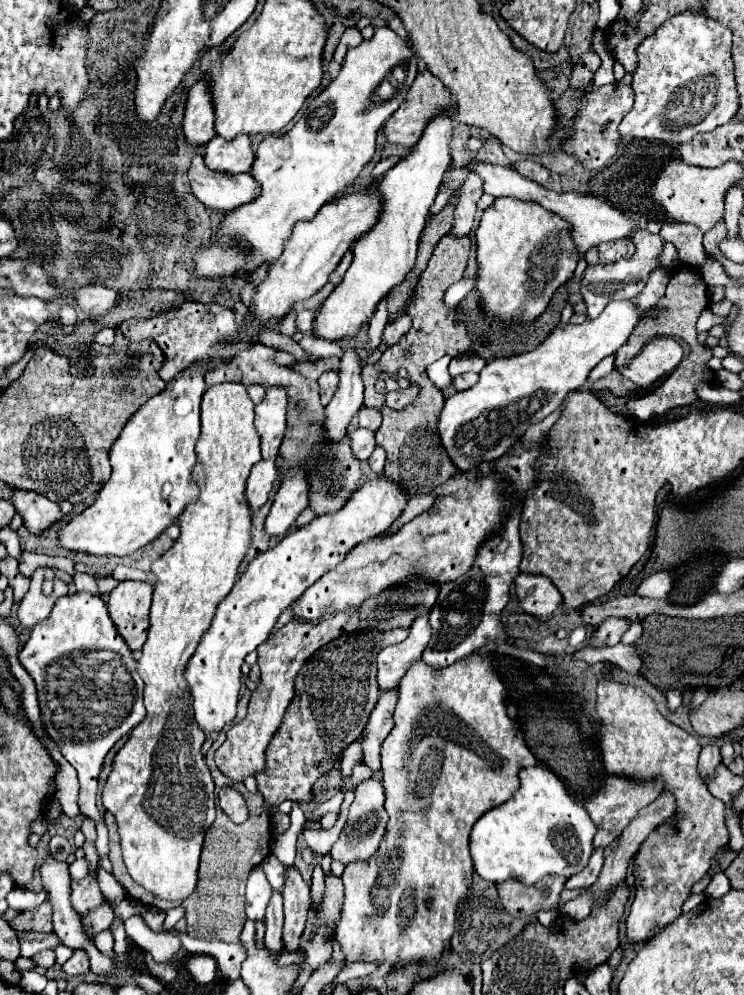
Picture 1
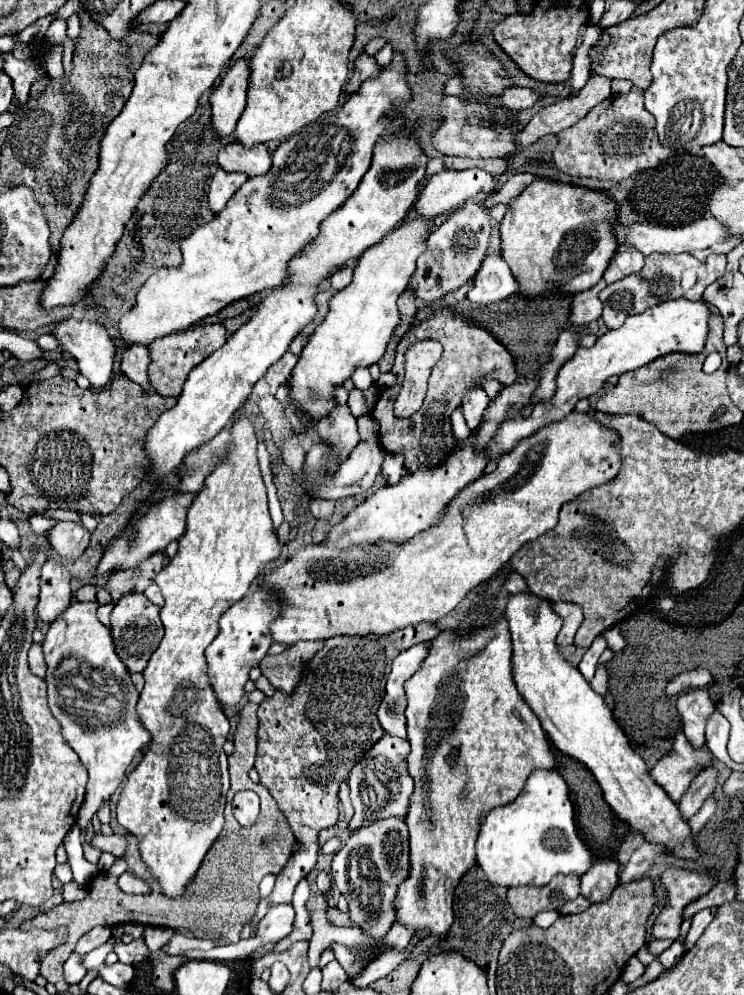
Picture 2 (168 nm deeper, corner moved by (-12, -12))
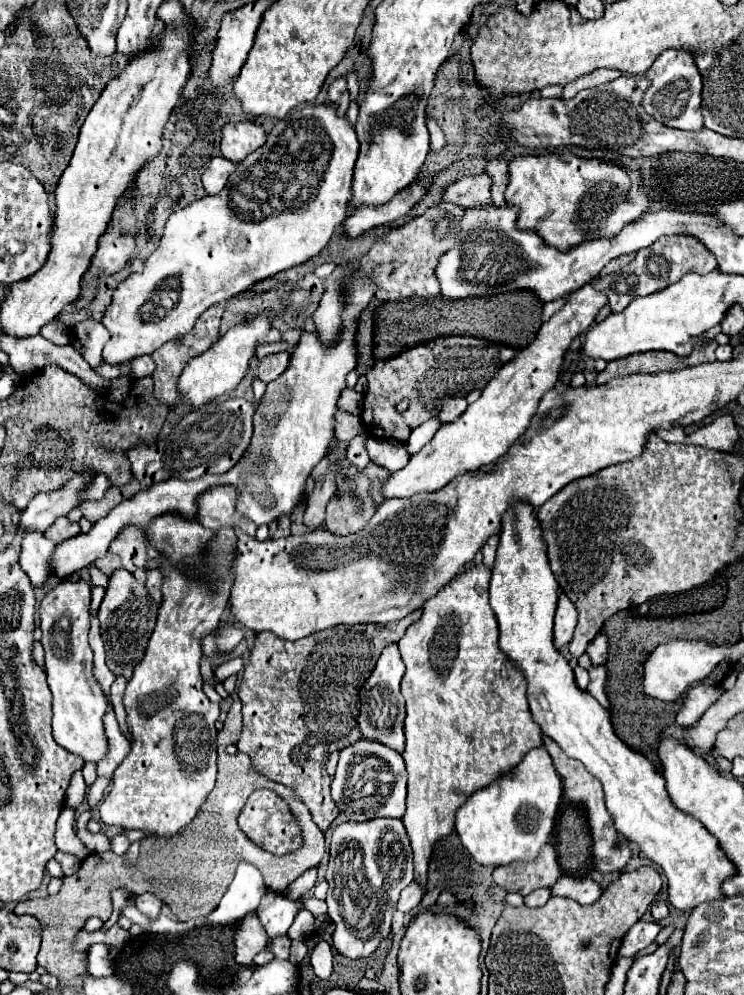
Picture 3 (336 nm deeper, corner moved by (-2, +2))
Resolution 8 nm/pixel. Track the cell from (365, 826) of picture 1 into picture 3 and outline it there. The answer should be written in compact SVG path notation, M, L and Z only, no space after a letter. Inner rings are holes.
M374 818L366 822L342 822L332 830L332 844L330 844L330 860L326 870L326 880L342 892L340 896L326 896L328 916L336 926L332 946L348 956L348 958L366 958L370 956L384 936L390 932L390 920L396 912L396 902L400 892L414 880L412 876L412 848L406 836L404 824L400 818Z

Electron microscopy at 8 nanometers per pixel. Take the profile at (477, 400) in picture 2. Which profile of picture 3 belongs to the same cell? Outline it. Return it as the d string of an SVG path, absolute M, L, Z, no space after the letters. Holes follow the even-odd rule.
M454 396L454 398L450 398L450 400L440 408L438 418L440 418L442 424L446 424L446 422L450 422L450 420L456 420L466 408L468 408L466 398L456 398L456 396Z

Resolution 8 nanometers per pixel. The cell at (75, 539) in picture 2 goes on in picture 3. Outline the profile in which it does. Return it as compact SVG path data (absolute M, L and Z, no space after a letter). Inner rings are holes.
M60 516L58 520L54 520L54 524L44 532L44 536L54 540L56 544L60 544L62 540L68 540L76 534L80 534L80 526L76 522L70 522L66 516Z

